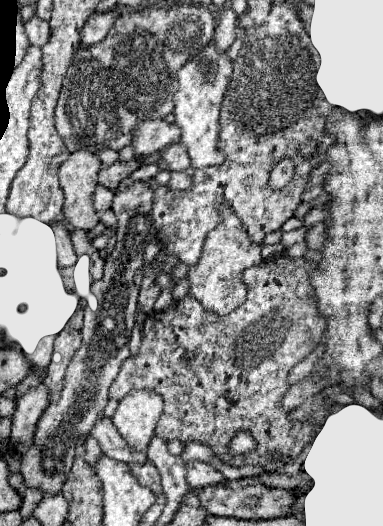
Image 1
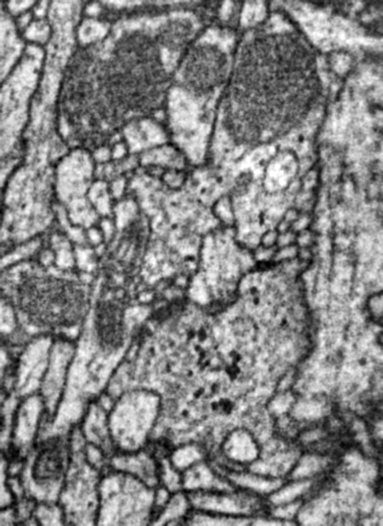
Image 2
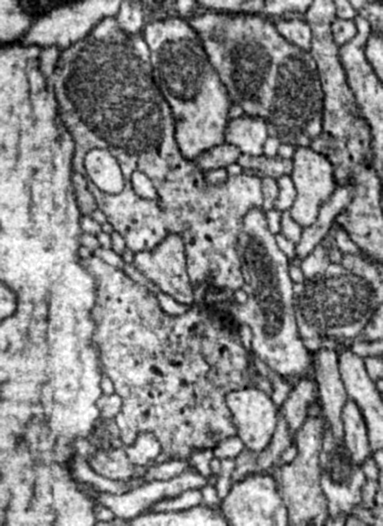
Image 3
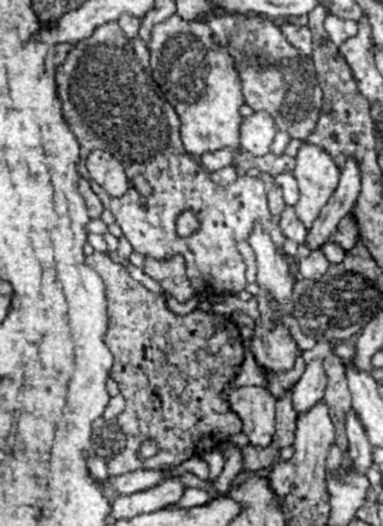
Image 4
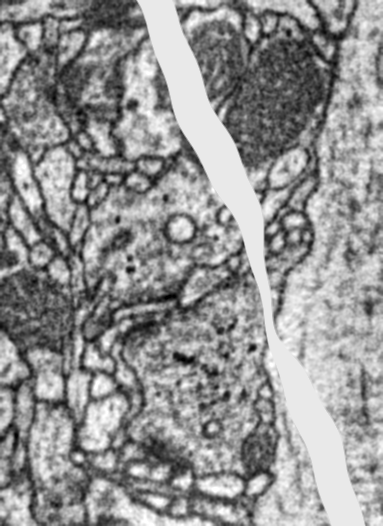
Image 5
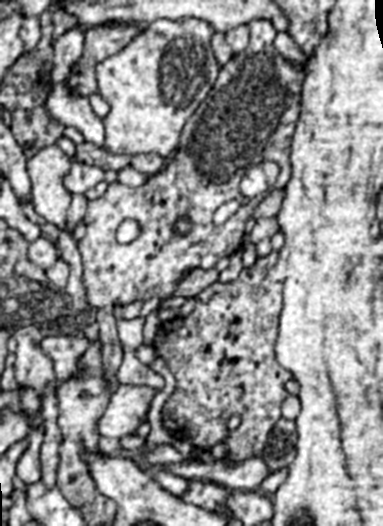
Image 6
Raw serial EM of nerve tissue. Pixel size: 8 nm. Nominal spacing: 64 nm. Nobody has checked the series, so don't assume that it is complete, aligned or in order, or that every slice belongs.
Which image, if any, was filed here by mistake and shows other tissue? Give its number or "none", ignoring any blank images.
none

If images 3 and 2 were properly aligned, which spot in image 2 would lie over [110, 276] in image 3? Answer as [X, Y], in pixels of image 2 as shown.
[272, 276]

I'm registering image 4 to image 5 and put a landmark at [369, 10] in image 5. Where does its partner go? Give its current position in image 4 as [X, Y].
[20, 13]

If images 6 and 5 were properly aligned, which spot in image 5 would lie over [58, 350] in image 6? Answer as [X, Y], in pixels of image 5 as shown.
[31, 360]

